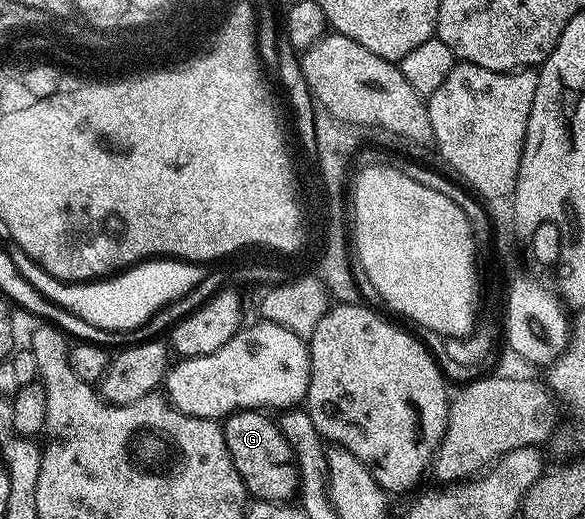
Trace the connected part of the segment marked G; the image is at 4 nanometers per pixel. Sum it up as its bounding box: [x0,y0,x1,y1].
[221,410,299,502]

